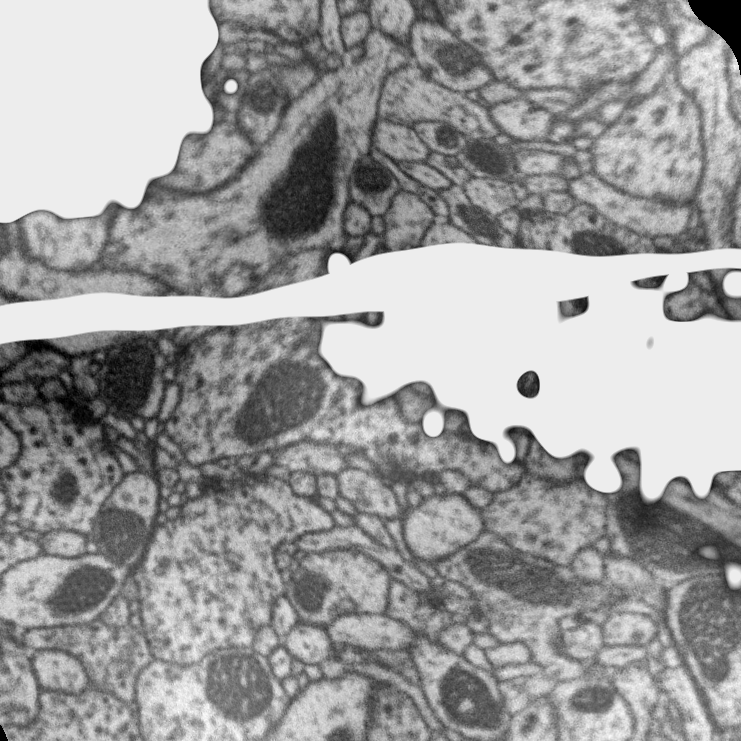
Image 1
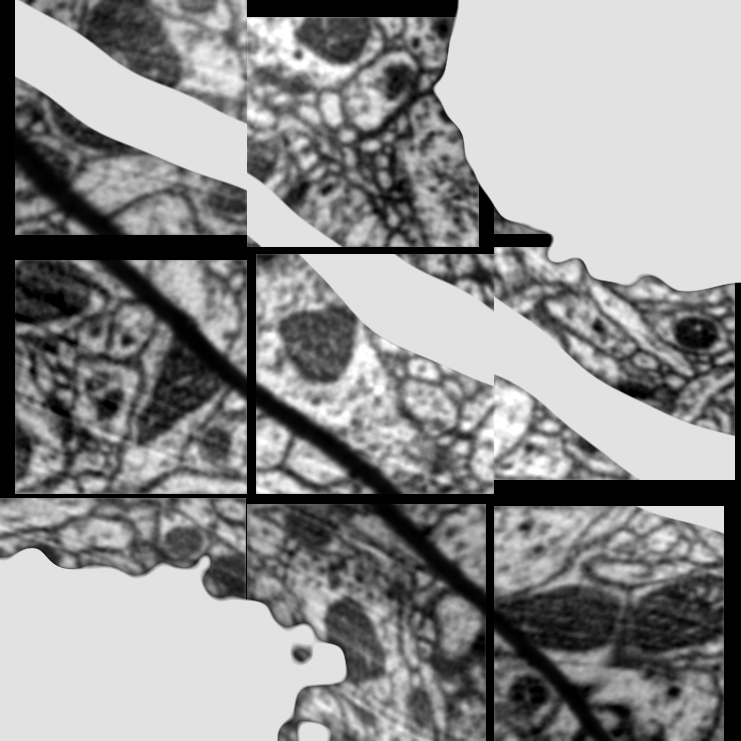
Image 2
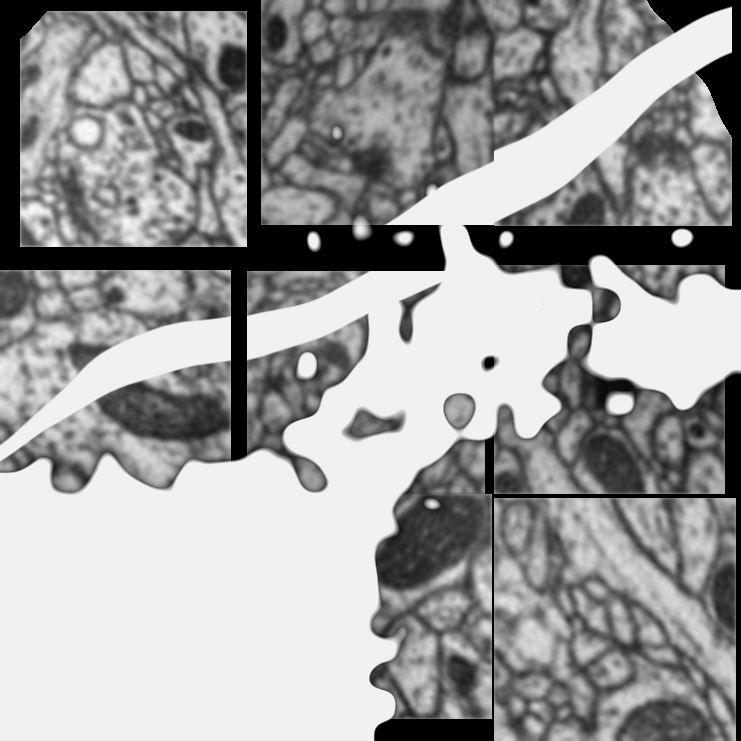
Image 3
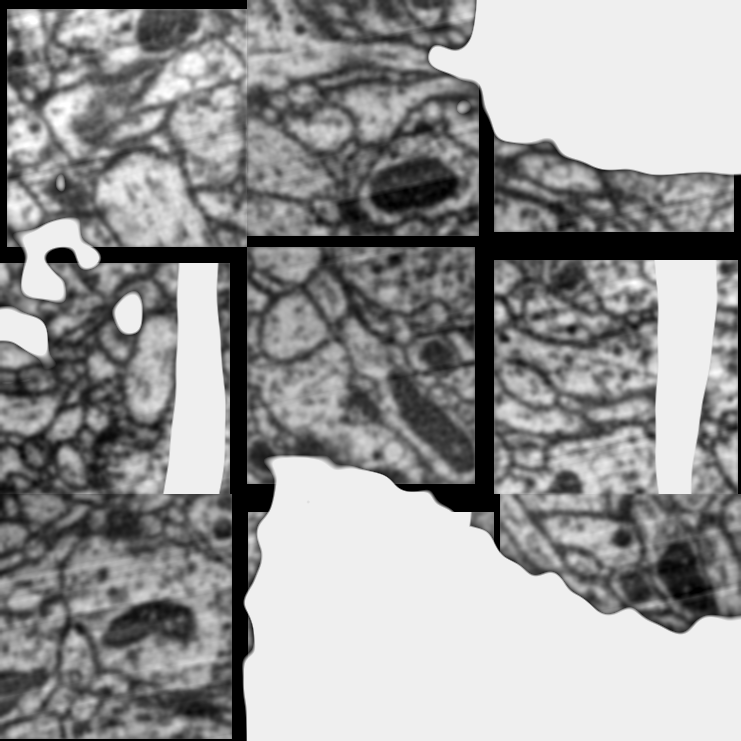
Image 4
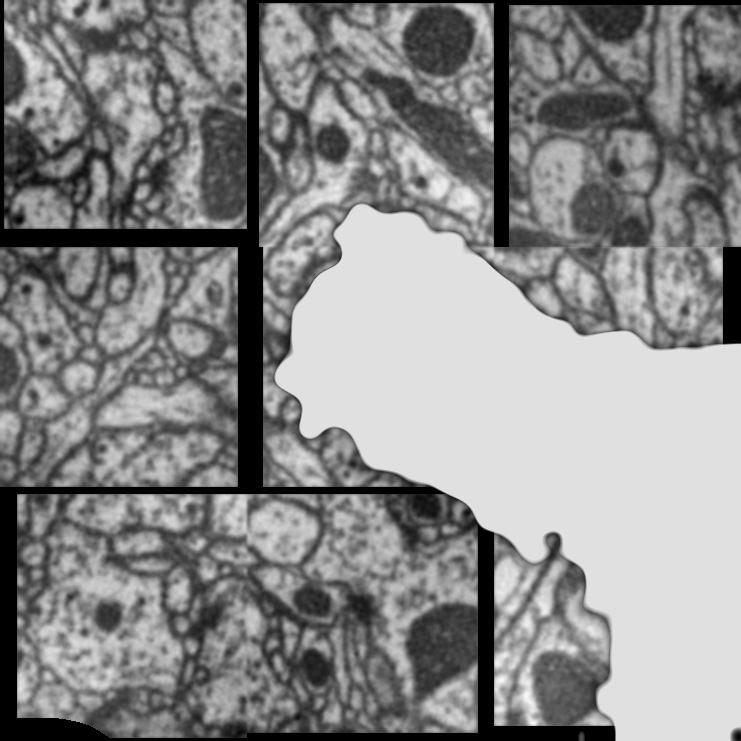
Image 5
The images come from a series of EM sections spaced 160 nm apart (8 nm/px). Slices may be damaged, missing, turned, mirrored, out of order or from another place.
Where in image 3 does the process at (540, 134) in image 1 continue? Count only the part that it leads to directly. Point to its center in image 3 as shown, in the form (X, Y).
(671, 446)

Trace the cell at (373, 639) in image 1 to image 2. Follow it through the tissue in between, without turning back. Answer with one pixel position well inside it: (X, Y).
(620, 309)

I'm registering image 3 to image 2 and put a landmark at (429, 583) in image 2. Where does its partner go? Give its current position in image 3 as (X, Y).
(492, 130)

